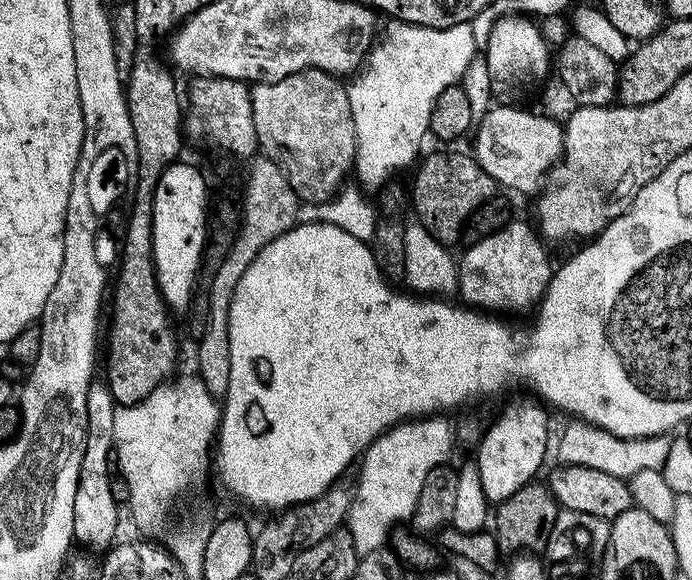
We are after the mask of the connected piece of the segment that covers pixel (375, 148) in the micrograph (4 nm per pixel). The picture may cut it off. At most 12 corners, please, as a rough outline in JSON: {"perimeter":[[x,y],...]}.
{"perimeter":[[392,22],[349,81],[367,195],[419,159],[472,27]]}

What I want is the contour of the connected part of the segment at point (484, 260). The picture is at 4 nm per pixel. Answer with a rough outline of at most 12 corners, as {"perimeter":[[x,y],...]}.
{"perimeter":[[520,218],[457,263],[467,307],[535,307],[554,271]]}

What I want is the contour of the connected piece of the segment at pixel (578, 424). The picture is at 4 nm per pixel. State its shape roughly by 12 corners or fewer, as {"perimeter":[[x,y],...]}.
{"perimeter":[[576,418],[554,452],[630,478],[663,469],[671,435],[627,440]]}

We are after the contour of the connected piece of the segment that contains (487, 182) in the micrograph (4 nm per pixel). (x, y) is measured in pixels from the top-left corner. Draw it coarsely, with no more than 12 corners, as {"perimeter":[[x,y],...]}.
{"perimeter":[[432,152],[410,184],[415,219],[445,246],[497,195],[464,152]]}

